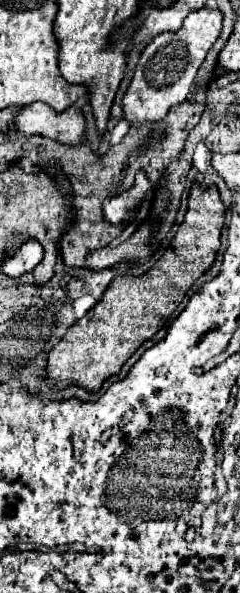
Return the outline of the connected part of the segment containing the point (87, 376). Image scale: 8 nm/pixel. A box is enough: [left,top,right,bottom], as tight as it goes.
[46,183,224,391]

